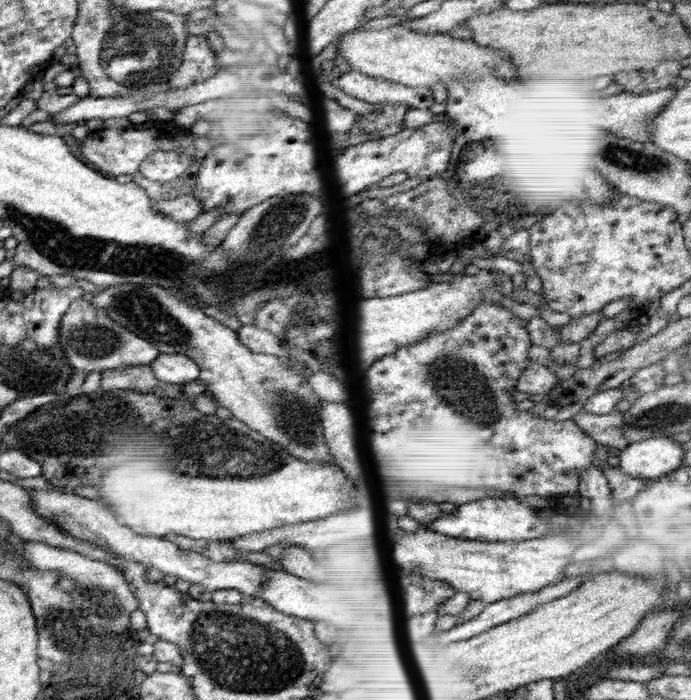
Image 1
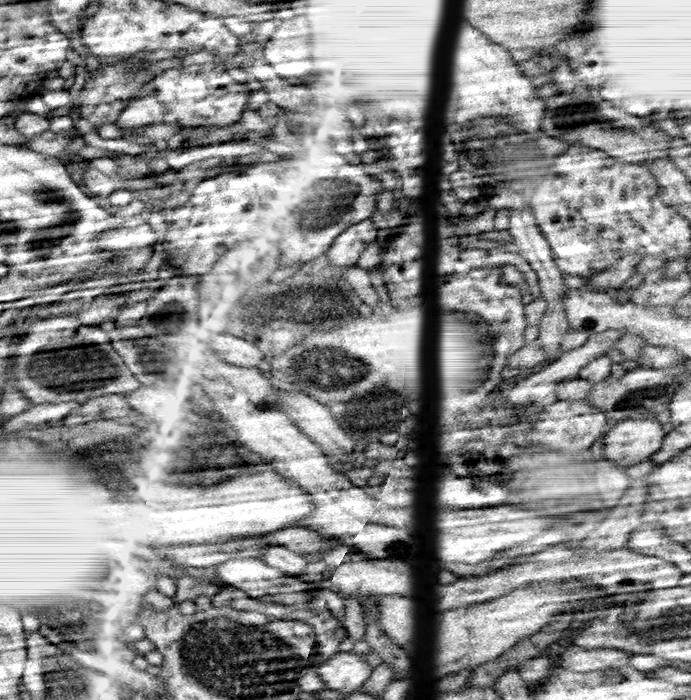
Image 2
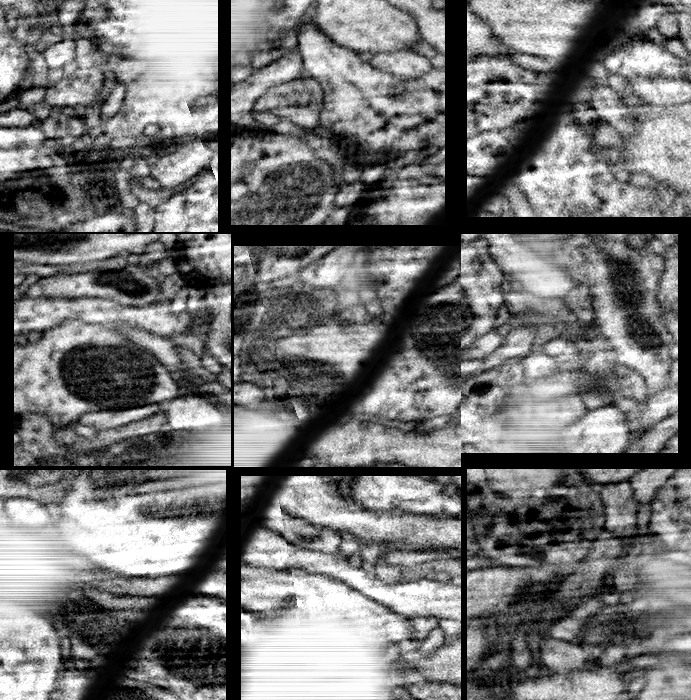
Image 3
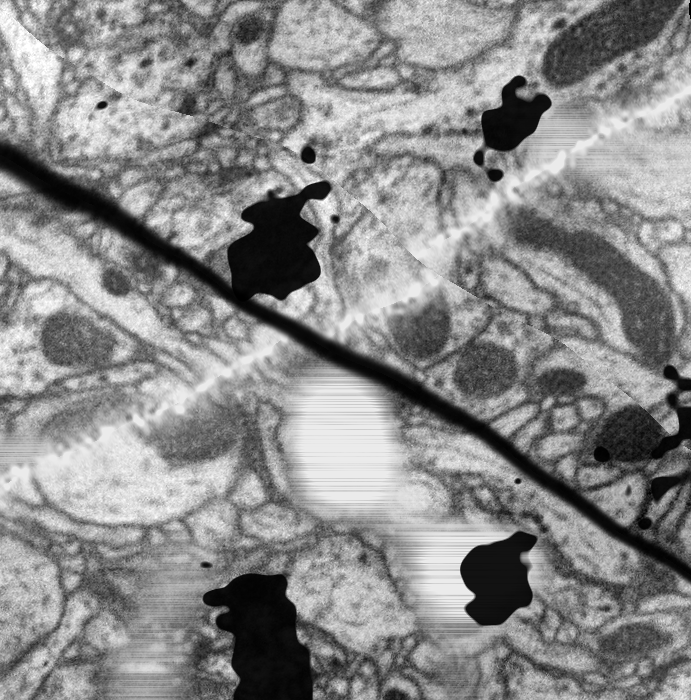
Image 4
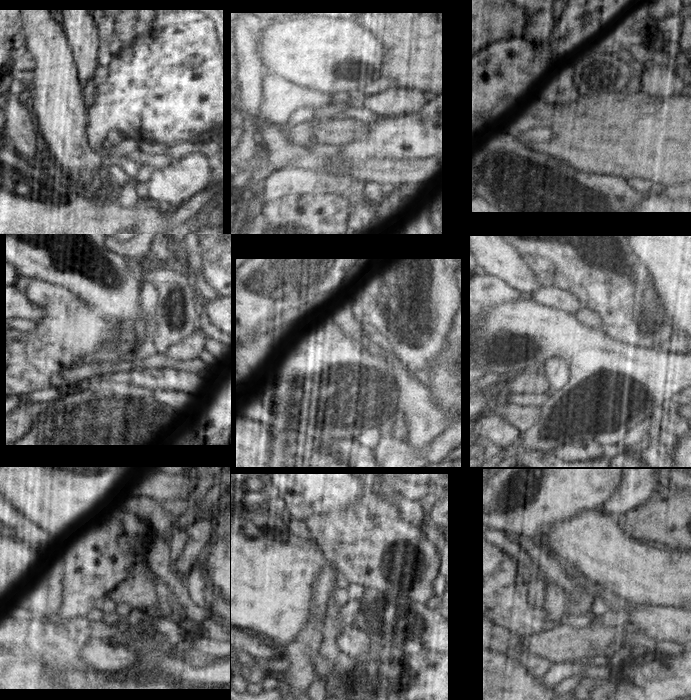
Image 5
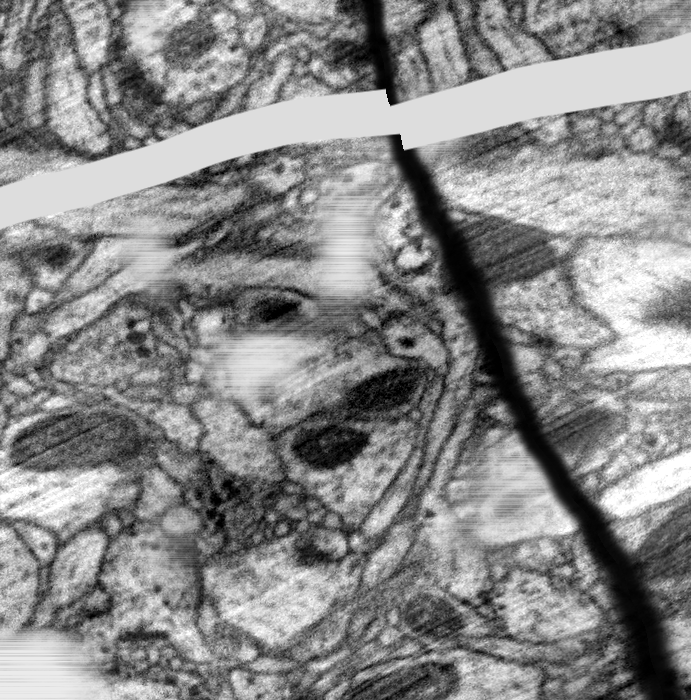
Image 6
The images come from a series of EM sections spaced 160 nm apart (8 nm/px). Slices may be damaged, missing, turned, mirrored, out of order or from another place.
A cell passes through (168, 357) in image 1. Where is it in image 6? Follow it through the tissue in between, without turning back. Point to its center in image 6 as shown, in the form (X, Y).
(177, 422)

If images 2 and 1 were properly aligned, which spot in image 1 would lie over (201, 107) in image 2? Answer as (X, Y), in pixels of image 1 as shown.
(206, 79)

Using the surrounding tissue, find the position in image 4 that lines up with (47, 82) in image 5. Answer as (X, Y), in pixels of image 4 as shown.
(33, 104)

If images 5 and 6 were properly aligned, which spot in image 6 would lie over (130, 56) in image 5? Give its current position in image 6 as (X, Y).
(137, 9)

